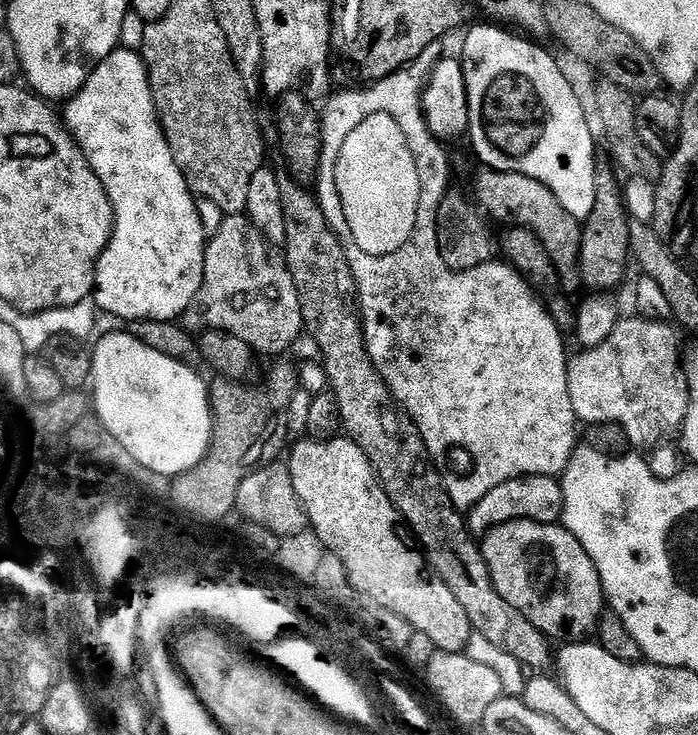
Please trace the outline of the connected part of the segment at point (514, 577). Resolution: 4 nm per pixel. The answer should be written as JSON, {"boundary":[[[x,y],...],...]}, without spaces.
{"boundary":[[[533,520],[506,522],[484,535],[482,547],[490,578],[498,594],[502,594],[502,598],[506,598],[514,610],[526,614],[526,618],[530,618],[533,626],[549,641],[584,642],[595,633],[600,615],[606,611],[602,582],[594,562],[590,562],[590,554],[582,550],[578,538],[574,538],[574,534],[570,534],[567,528],[560,524],[539,524]]]}

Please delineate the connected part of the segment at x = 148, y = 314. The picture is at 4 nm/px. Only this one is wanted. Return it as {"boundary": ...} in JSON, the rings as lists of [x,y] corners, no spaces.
{"boundary":[[[123,46],[97,64],[88,75],[82,90],[67,101],[62,119],[76,145],[86,154],[94,174],[102,182],[110,198],[116,225],[108,249],[96,267],[94,299],[101,313],[109,312],[120,320],[170,320],[179,321],[194,302],[202,286],[204,273],[204,245],[206,237],[193,196],[160,125],[160,115],[152,101],[148,81],[148,68],[139,51]]]}

